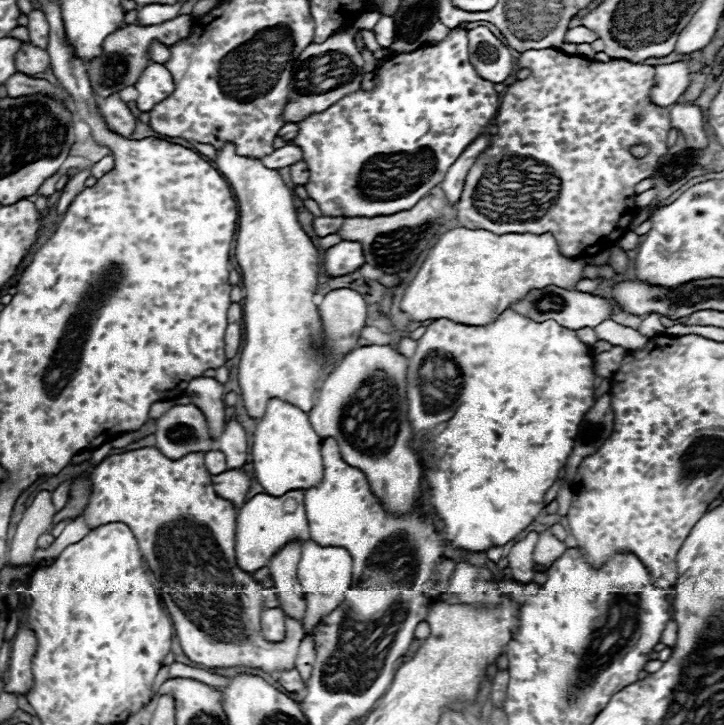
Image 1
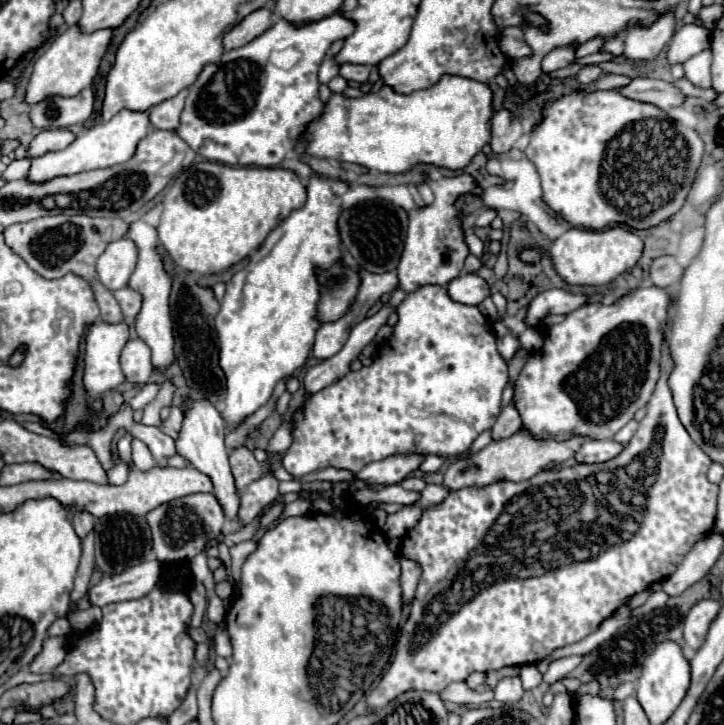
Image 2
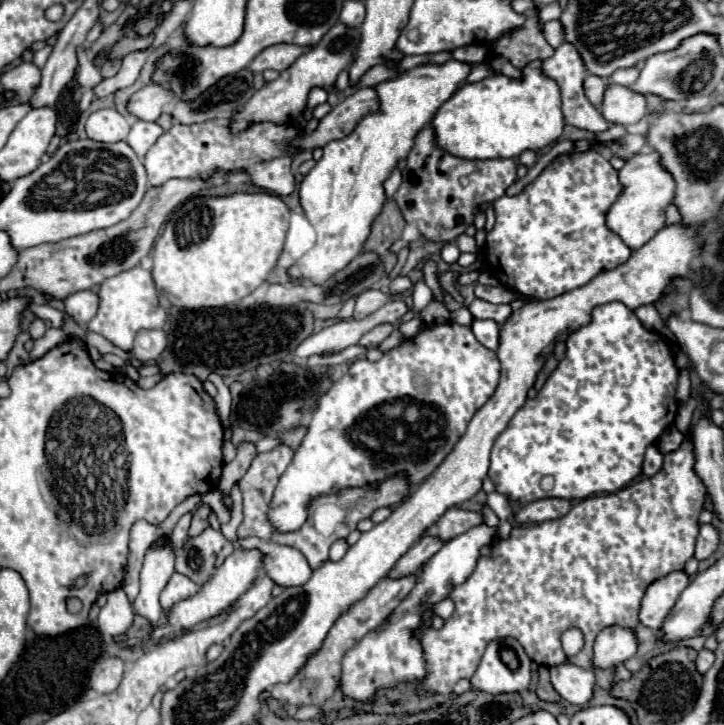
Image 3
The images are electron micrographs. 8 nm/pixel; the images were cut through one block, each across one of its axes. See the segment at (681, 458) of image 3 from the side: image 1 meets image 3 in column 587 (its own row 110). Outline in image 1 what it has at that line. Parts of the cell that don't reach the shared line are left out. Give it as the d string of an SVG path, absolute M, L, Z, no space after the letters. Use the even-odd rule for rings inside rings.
M552 48L522 52L518 66L530 68L532 74L508 86L496 114L498 132L492 136L490 150L480 154L476 164L468 172L462 196L456 206L458 210L456 218L464 228L484 228L496 234L550 232L556 238L558 248L564 256L576 258L580 254L582 256L600 254L602 250L606 250L626 234L630 222L636 216L636 184L642 182L644 178L650 178L652 172L656 172L656 164L660 162L660 156L664 156L664 152L668 150L666 136L670 130L670 110L650 102L650 90L654 86L654 66L634 64L628 60L594 62L580 56L568 56ZM636 114L642 116L640 122L634 120ZM642 142L650 146L650 152L644 158L634 158L630 154L630 146L642 144ZM520 156L524 156L524 164L520 164ZM494 162L496 164L508 162L508 184L512 184L514 188L534 186L534 190L556 192L558 200L550 206L550 210L540 220L492 222L490 218L486 218L474 208L472 194L480 178L484 176L484 168Z

